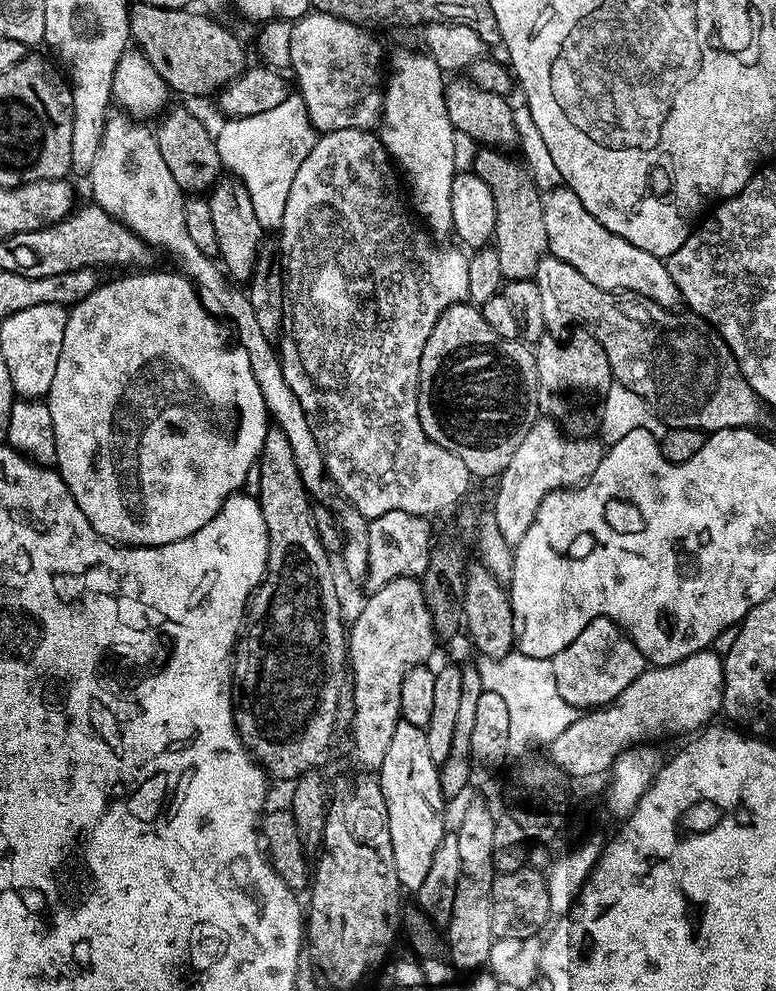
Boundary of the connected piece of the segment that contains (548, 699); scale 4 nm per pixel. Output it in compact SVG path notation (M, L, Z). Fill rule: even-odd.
M514 650L501 659L479 657L476 667L484 690L505 699L506 710L509 711L507 748L511 757L520 756L538 744L549 745L581 716L582 710L566 702L558 693L552 660L530 658Z

